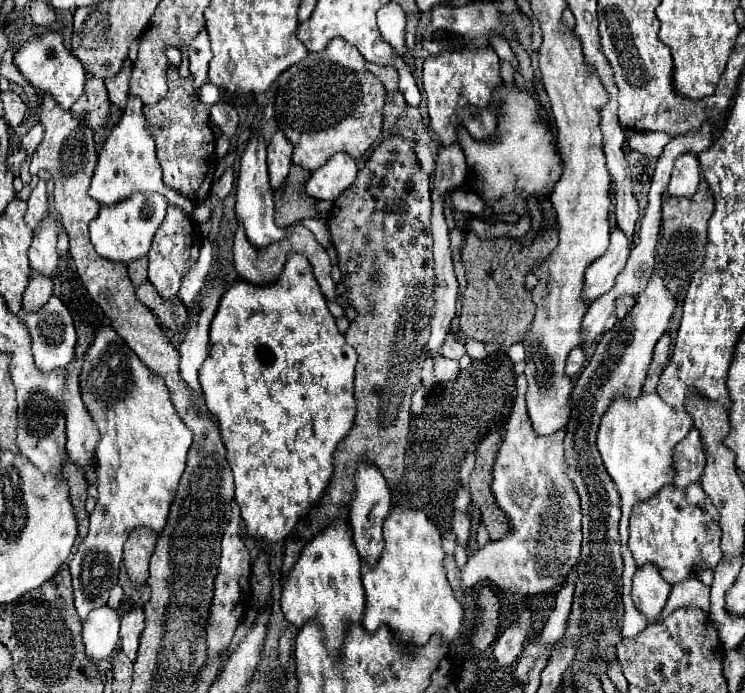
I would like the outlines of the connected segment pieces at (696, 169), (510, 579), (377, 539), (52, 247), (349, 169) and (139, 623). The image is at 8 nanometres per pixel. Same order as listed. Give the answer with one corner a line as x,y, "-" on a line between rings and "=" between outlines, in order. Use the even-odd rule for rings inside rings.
684,153
676,159
668,193
672,197
692,197
700,183
700,161
696,153
=
520,375
516,383
518,395
492,471
496,503
510,519
512,529
502,539
486,543
468,559
462,571
462,587
470,589
478,581
488,579
496,583
512,603
524,603
528,595
552,591
576,565
582,541
582,509
578,493
574,493
574,485
570,485
566,477
562,445
566,431
560,429
550,437
538,437
526,411
526,377
=
360,463
356,471
356,495
350,509
350,527
354,533
354,545
370,567
374,567
384,551
384,539
382,539
382,523
386,515
390,513
390,489
386,485
386,479
378,473
378,469
370,463
=
50,215
50,221
46,221
46,225
42,225
42,229
38,229
38,233
32,239
28,257
30,257
30,267
34,273
40,273
44,277
54,275
54,269
58,265
58,253
56,253
56,219
=
336,153
312,173
306,183
306,193
314,199
336,201
336,197
354,183
356,175
356,161
346,153
=
136,607
122,617
122,627
120,627
120,649
132,661
136,659
142,631
144,631
144,611
142,607

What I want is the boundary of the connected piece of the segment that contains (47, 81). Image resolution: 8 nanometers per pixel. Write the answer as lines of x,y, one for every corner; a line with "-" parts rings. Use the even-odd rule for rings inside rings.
44,33
34,37
32,41
26,41
14,55
14,65
18,67
18,71
24,75
24,79
38,91
42,91
44,95
54,97
54,101
62,107
62,109
70,109
78,97
84,91
84,83
86,83
86,71
82,67
82,63
64,47
62,37
58,33

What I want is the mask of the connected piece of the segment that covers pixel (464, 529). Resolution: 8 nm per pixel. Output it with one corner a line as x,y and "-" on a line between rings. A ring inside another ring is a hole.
456,511
454,519
452,519
452,531
456,535
456,543
458,545
466,545
466,539
470,537
470,519
466,513

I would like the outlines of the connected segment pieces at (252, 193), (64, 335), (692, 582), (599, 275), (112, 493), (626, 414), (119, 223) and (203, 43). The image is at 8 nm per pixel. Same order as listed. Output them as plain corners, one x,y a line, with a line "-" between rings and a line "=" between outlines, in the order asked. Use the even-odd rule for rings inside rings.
252,137
242,159
240,159
240,173
238,173
238,191
236,191
236,219
244,227
248,241
258,247
266,249
270,243
276,243
286,237
286,229
280,229
274,223
274,191
268,183
268,167
266,167
266,143
262,139
=
52,295
50,301
38,313
26,313
22,309
18,313
18,317
32,335
32,353
34,353
34,361
36,361
38,369
52,371
56,367
62,367
62,363
70,363
74,359
74,345
76,345
74,323
72,323
70,311
56,295
=
686,579
674,585
660,619
665,619
670,613
674,613
678,607
698,607
702,611
708,611
710,609
710,587
706,587
700,579
=
614,229
610,237
608,251
598,257
586,269
586,283
584,283
584,299
588,303
596,301
602,293
610,291
618,273
624,269
626,259
630,255
630,239
622,233
622,229
=
112,327
100,329
86,351
80,393
100,431
96,449
98,503
90,513
88,535
70,559
74,605
84,619
92,609
106,605
110,585
118,583
116,569
122,561
122,545
132,529
148,527
156,533
164,529
194,433
174,411
162,377
150,371
=
650,393
650,397
640,395
634,401
618,399
614,401
608,411
604,413
598,429
598,451
602,455
604,467
608,475
612,477
622,503
622,519
620,519
620,537
622,537
622,557
624,557
624,569
622,573
623,591
622,601
624,603
624,616
622,623
622,635
634,637
638,635
648,621
638,613
632,603
632,579
636,573
634,559
630,557
628,549
628,517
638,501
650,499
654,493
658,493
664,485
670,485
674,481
674,459
672,451
682,437
692,427
692,417
682,409
674,411
668,403
664,403
658,393
=
136,193
130,201
122,205
112,205
110,209
100,209
98,217
90,223
90,239
100,257
116,263
130,263
144,257
150,251
152,237
166,215
166,199
158,193
=
200,33
194,41
192,47
188,49
190,55
190,73
194,79
194,89
198,91
206,81
208,81
208,63
212,59
212,49
210,49
210,39
204,33

